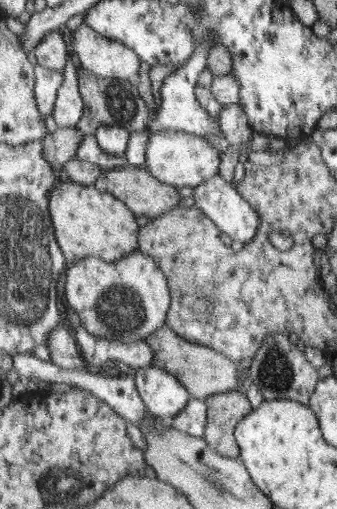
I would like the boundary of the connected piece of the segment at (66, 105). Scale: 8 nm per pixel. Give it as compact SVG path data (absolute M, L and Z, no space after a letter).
M71 60L63 69L65 83L58 91L53 118L58 127L78 127L84 114L84 101L80 92L80 81L78 72L75 70Z

